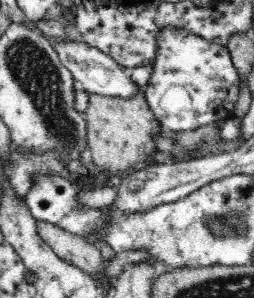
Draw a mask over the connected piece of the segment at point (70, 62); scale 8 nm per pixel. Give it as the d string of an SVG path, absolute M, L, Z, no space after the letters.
M37 30L43 35L51 47L57 52L57 57L65 68L70 70L74 80L79 80L89 94L101 94L103 96L131 96L137 92L137 84L131 81L131 76L114 58L105 54L102 50L85 44L84 42L75 42L68 38L53 38L44 34L42 30Z

